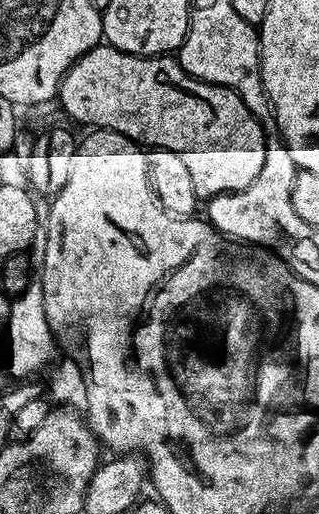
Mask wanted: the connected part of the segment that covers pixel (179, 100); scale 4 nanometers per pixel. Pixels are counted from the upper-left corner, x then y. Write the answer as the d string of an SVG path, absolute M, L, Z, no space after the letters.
M110 45L97 46L63 74L57 103L63 106L69 118L84 123L87 129L116 131L144 148L164 147L177 153L189 168L195 197L199 201L217 199L253 185L253 181L257 181L257 173L261 173L261 165L265 165L267 138L255 112L250 111L245 101L241 101L241 97L228 87L202 83L185 73L175 57L130 55Z

